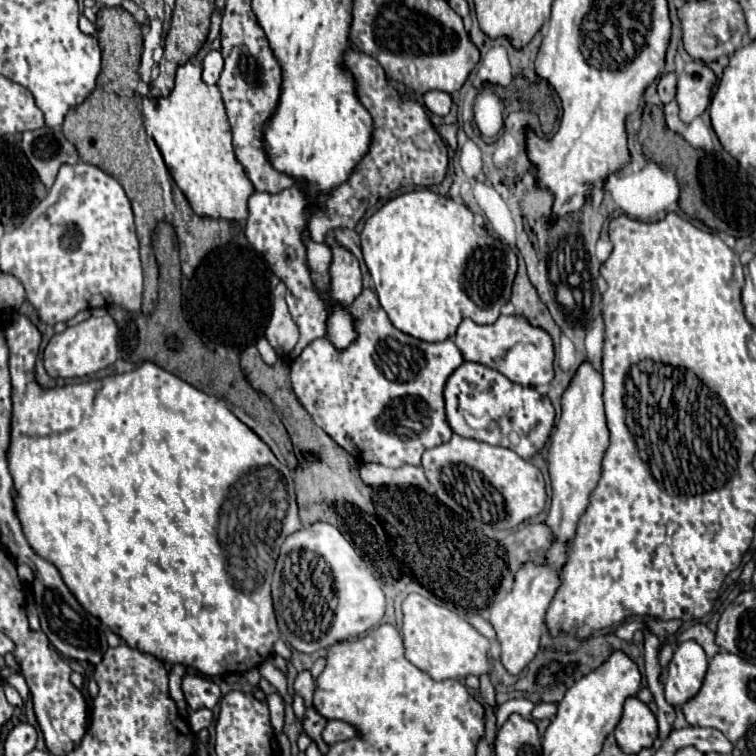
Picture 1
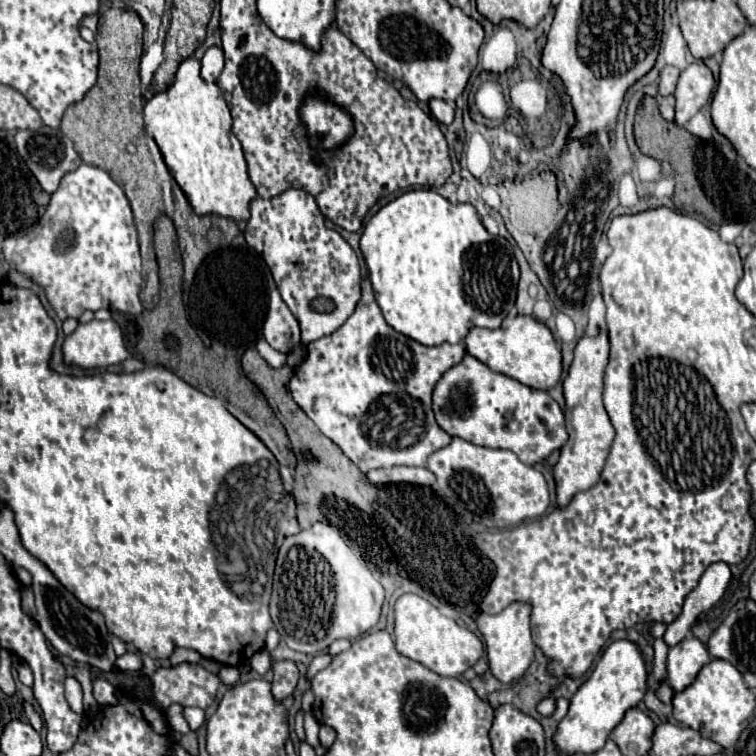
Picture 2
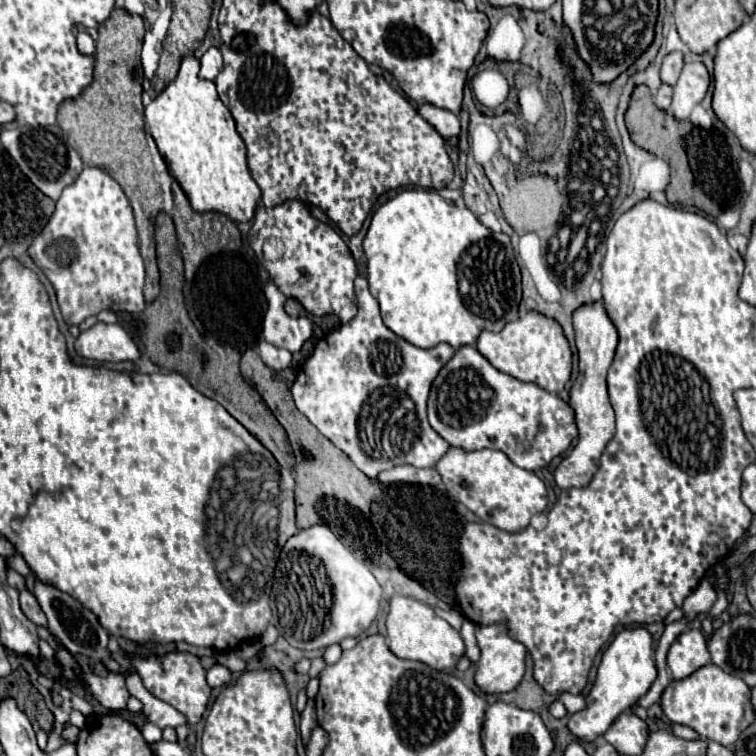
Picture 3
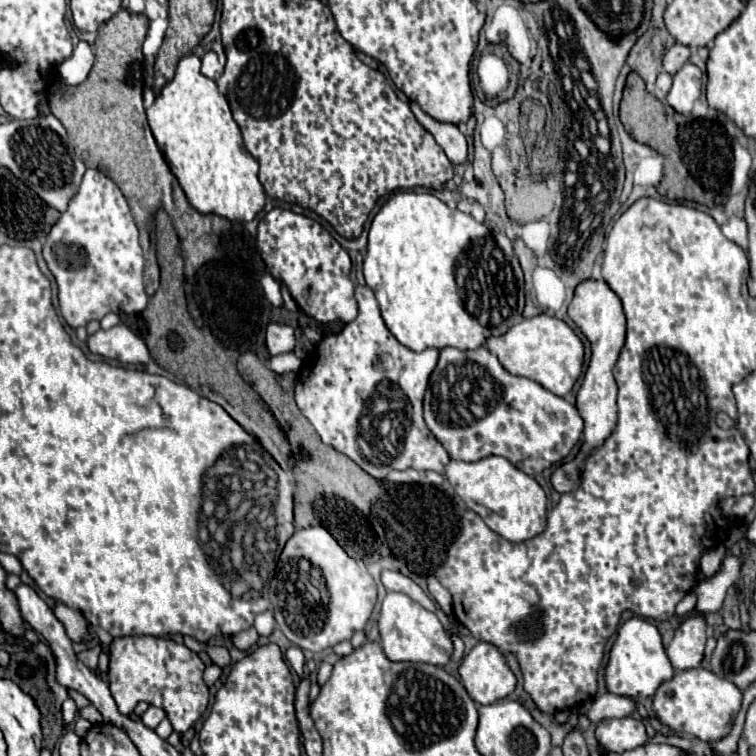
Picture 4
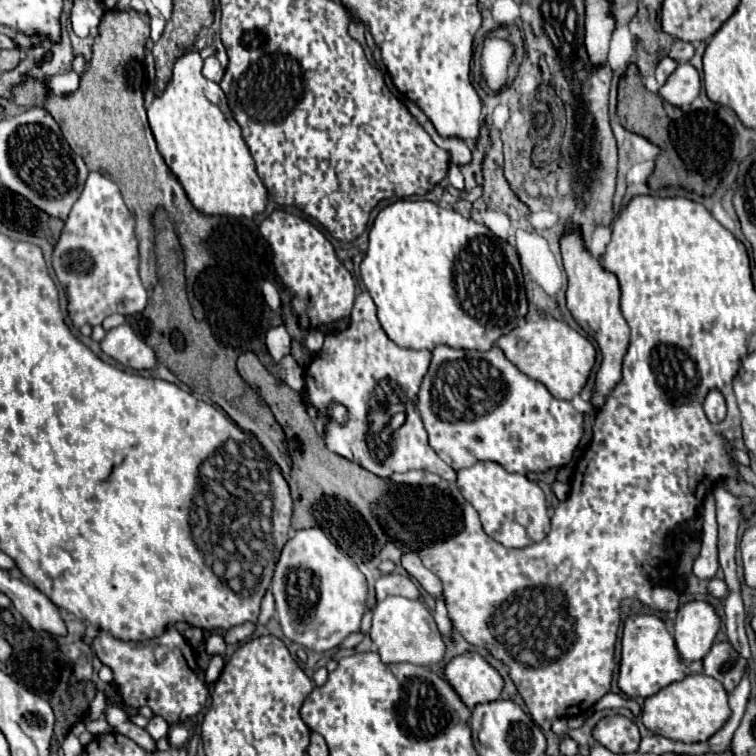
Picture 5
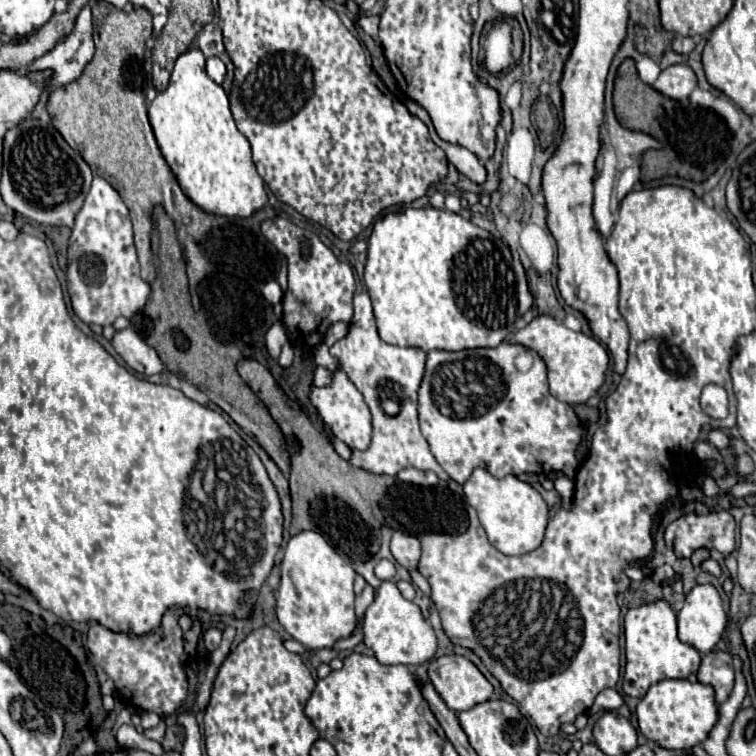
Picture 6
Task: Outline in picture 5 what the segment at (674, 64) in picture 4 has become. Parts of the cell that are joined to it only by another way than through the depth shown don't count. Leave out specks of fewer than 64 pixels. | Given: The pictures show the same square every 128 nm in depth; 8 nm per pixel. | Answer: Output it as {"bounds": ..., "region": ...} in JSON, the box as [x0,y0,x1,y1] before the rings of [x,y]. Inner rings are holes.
{"bounds":[668,40,694,62],"region":[[[676,40],[668,52],[668,56],[672,56],[676,62],[688,62],[694,56],[694,46],[690,42],[682,42]]]}

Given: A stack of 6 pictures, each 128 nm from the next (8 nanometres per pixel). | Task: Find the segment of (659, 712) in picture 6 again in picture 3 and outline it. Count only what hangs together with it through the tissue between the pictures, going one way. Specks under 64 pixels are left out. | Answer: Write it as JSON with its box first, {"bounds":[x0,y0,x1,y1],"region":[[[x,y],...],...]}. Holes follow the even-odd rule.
{"bounds":[660,664,750,746],"region":[[[706,664],[684,680],[672,680],[662,692],[660,706],[670,722],[690,726],[702,738],[720,742],[722,746],[732,746],[740,736],[740,720],[744,716],[744,706],[748,700],[750,688],[744,684],[744,680],[726,674],[714,664]]]}

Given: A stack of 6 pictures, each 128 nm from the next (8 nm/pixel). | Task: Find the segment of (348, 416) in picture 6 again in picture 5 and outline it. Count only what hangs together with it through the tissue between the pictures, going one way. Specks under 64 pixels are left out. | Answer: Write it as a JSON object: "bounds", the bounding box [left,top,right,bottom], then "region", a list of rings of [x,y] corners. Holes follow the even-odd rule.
{"bounds":[328,402,348,424],"region":[[[338,402],[330,404],[328,414],[330,414],[330,418],[332,418],[334,422],[338,422],[338,424],[346,424],[346,422],[348,422],[348,410],[346,410],[342,404],[338,404]]]}

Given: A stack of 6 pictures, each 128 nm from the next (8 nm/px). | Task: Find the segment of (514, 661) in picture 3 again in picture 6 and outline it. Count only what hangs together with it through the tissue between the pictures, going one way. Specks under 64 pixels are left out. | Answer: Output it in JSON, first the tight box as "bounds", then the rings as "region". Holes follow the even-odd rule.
{"bounds":[428,656,492,712],"region":[[[440,656],[430,662],[428,678],[454,712],[470,710],[492,696],[492,684],[464,656]]]}

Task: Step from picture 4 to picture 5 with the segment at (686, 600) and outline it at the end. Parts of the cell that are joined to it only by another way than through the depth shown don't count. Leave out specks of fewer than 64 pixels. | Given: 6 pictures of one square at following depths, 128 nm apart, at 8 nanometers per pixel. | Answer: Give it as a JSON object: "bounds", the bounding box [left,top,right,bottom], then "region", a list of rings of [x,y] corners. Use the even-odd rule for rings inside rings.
{"bounds":[708,578,727,598],"region":[[[713,578],[708,584],[709,595],[715,598],[725,598],[727,594],[727,585],[724,580]]]}

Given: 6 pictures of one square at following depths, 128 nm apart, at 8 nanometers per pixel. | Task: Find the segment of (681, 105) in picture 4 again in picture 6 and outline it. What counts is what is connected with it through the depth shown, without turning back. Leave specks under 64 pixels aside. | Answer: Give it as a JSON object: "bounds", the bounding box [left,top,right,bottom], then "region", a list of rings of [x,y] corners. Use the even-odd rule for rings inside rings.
{"bounds":[652,64,696,100],"region":[[[674,64],[664,68],[652,86],[672,100],[684,100],[696,88],[696,76],[690,66]]]}

